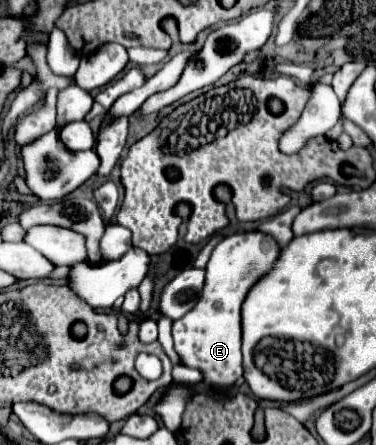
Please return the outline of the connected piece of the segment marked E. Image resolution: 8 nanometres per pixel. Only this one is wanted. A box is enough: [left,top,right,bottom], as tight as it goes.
[174,232,278,390]

